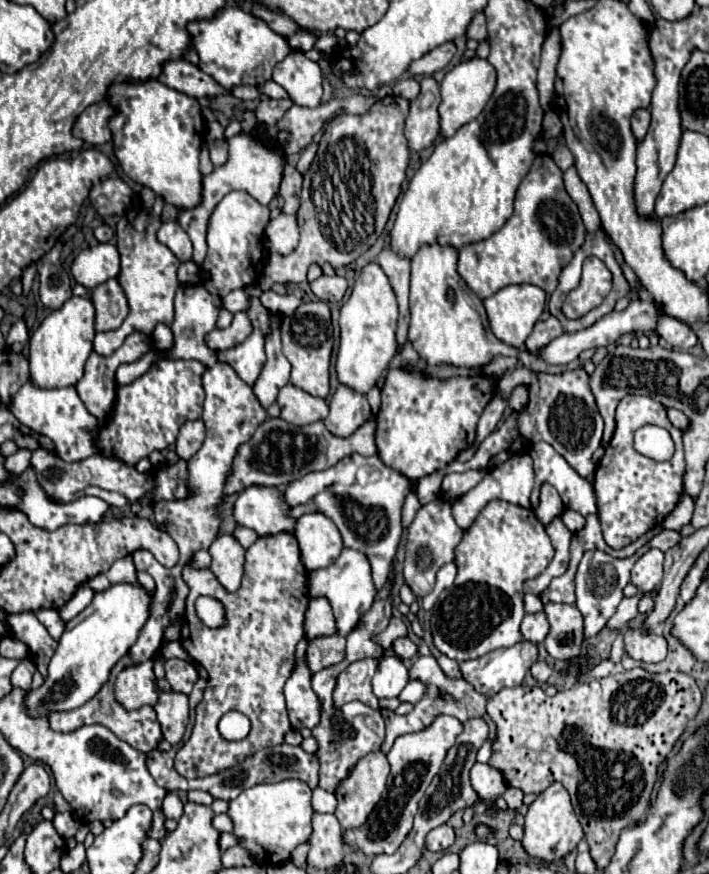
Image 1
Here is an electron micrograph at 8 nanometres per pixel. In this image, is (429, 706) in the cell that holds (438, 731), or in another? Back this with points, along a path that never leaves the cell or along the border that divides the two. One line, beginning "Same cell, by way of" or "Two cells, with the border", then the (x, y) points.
Two cells, with the border (386, 754), (388, 754), (388, 751), (390, 751), (398, 737), (421, 731), (424, 727), (430, 726), (439, 716), (451, 715), (463, 722)

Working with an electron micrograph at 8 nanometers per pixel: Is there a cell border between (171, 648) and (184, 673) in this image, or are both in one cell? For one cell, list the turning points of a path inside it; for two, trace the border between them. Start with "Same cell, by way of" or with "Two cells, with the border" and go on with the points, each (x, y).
Two cells, with the border (164, 660), (178, 658), (183, 659), (184, 661), (192, 661)

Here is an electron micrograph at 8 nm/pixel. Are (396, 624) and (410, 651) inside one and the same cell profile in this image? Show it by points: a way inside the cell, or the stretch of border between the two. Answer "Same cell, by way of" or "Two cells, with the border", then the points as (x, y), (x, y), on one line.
Two cells, with the border (392, 648), (392, 643), (396, 639), (399, 639), (400, 637), (407, 637)

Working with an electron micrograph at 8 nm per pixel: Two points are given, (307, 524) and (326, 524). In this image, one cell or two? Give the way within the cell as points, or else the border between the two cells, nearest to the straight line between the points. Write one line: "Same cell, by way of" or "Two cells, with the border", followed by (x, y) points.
Same cell, by way of (315, 520)

